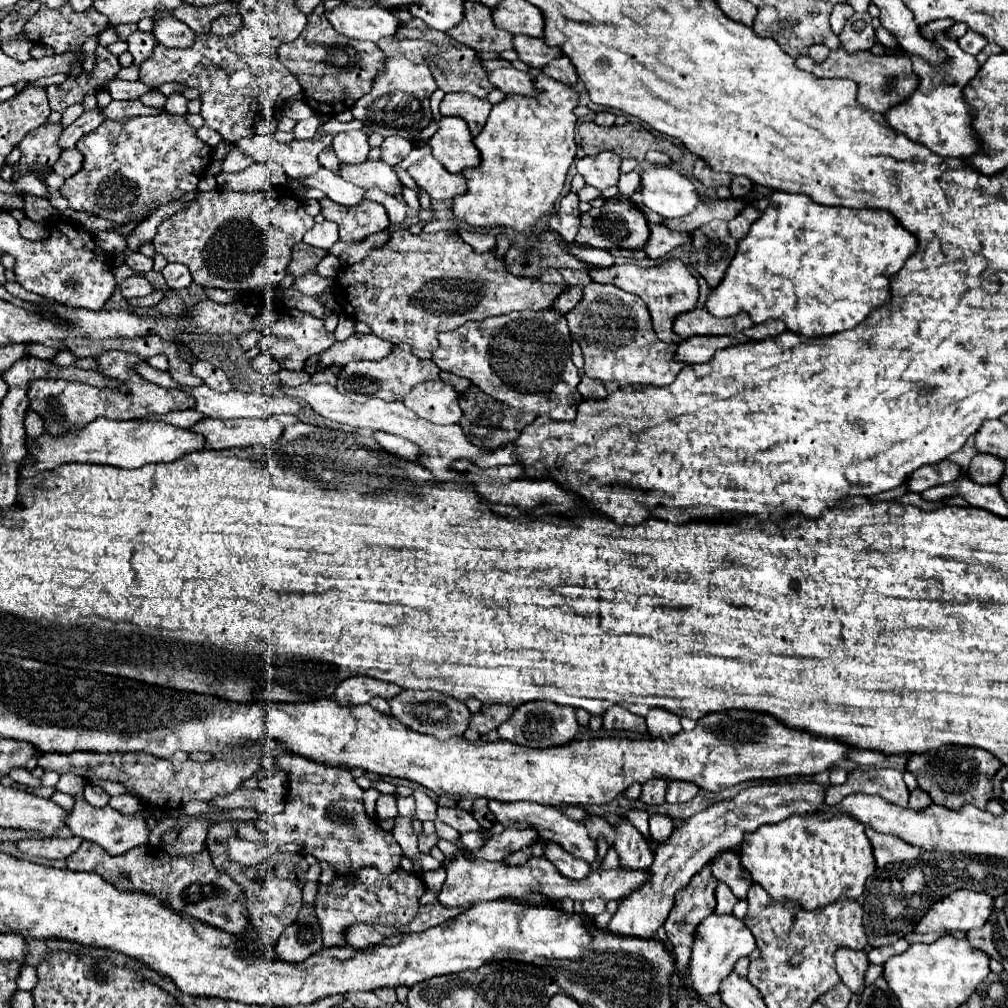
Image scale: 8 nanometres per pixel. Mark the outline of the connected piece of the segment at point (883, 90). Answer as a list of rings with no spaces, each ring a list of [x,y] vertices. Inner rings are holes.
[[[840,47],[836,51],[830,51],[830,55],[822,63],[814,63],[808,55],[800,55],[796,57],[796,67],[802,67],[804,71],[814,73],[816,77],[848,77],[856,81],[858,103],[878,113],[884,113],[890,107],[898,105],[918,87],[918,77],[912,71],[912,61],[904,55],[874,55],[872,51],[858,51],[850,55]]]

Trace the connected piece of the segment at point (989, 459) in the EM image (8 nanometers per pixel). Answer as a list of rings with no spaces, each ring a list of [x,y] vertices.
[[[978,453],[972,461],[970,461],[970,467],[968,467],[968,477],[974,481],[974,483],[998,483],[1000,481],[1000,475],[1004,471],[1004,461],[992,457],[992,455],[984,455],[984,453]]]

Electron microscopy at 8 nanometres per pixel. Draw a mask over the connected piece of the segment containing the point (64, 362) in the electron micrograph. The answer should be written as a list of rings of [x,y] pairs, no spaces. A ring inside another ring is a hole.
[[[62,349],[56,353],[56,357],[52,357],[52,361],[60,367],[72,367],[76,363],[76,355],[70,349]]]

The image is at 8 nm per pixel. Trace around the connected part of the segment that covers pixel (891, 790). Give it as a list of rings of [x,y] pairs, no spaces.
[[[870,769],[850,771],[844,785],[832,785],[826,793],[826,805],[836,807],[844,797],[854,793],[880,795],[888,803],[908,807],[908,787],[902,781],[902,773],[896,769]]]

